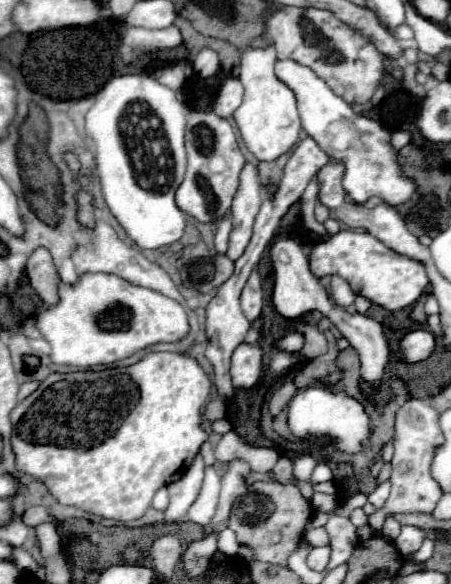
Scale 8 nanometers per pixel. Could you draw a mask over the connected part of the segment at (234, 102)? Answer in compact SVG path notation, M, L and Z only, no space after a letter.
M228 77L224 81L224 85L218 91L218 97L214 101L214 113L222 119L230 119L234 115L234 111L240 107L242 103L242 83L238 77Z

